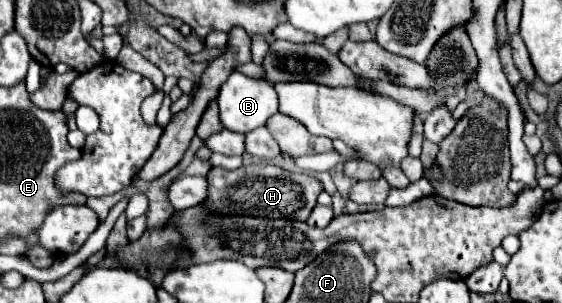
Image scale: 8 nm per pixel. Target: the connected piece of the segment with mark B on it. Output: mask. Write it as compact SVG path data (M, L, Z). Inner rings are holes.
M234 71L220 89L218 105L220 105L220 121L222 121L222 125L226 129L248 133L248 131L252 131L256 127L266 125L266 121L272 115L278 113L278 95L276 95L272 83L252 79L252 77L246 77L246 75Z

